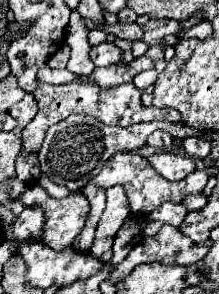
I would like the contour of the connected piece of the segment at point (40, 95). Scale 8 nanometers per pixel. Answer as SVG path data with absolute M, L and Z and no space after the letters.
M92 80L88 82L72 82L72 84L62 84L62 86L54 86L54 84L40 84L34 92L36 100L38 100L38 114L32 120L32 124L28 128L24 128L24 138L22 138L22 150L24 152L38 152L44 140L46 130L68 118L70 114L88 114L98 118L104 124L110 126L132 126L136 122L152 122L152 120L166 120L166 122L182 122L182 116L178 114L178 110L172 108L156 108L156 106L144 106L140 102L140 90L134 84L120 84L120 86L112 86L112 88L102 88L98 84L94 84Z

